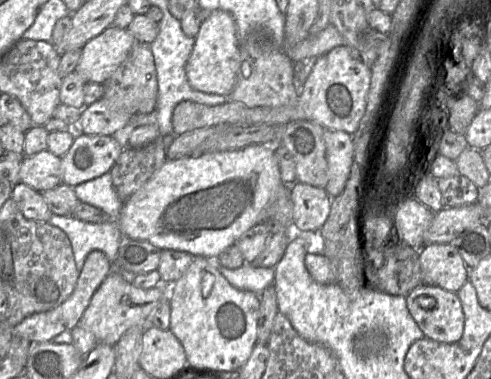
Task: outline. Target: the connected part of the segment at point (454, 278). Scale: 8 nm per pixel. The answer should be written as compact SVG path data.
M450 243L424 245L419 250L422 282L457 293L468 281L469 269Z

